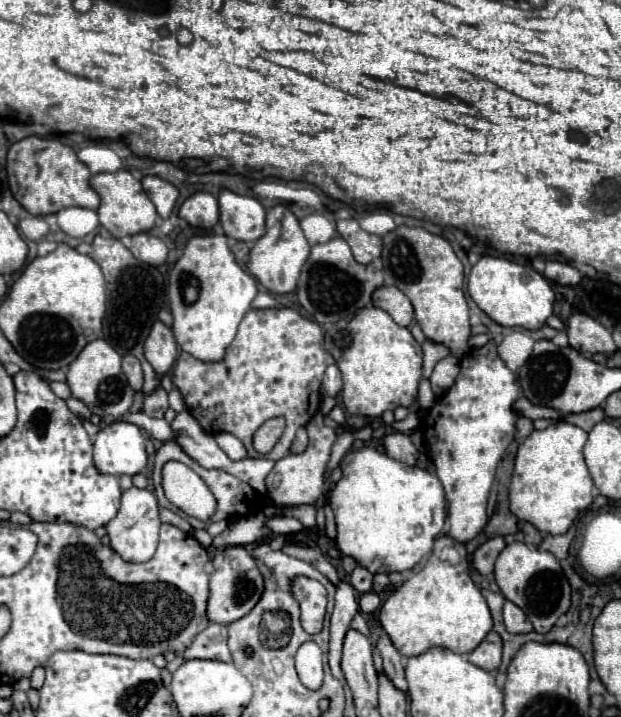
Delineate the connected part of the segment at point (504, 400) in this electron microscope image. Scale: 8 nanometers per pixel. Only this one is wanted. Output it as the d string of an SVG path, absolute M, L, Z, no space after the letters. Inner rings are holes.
M488 341L484 347L462 357L456 383L444 397L438 397L436 405L424 417L428 453L446 491L448 535L458 543L468 543L488 523L486 503L496 465L514 439L514 423L518 417L512 405L516 399L518 389L514 375L496 355L494 341Z

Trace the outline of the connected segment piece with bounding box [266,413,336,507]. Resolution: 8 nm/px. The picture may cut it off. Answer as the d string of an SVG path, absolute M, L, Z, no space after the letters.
M316 413L316 417L312 417L312 421L306 425L310 443L308 449L300 455L288 455L280 461L276 461L272 473L268 473L266 477L266 489L268 489L268 499L276 505L276 507L296 507L296 505L314 505L322 493L324 493L324 469L326 463L330 459L330 447L336 439L334 429L324 425L324 415Z

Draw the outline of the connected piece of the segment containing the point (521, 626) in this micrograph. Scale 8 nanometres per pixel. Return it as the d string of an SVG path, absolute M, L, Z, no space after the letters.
M506 601L506 605L504 605L504 623L510 633L530 633L532 631L530 619L512 601Z

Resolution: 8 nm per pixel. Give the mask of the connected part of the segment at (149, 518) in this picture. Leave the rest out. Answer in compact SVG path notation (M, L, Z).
M132 487L122 493L122 505L118 515L106 525L110 547L128 563L144 563L150 561L158 547L158 531L160 531L160 517L158 517L158 503L156 495L148 489Z

